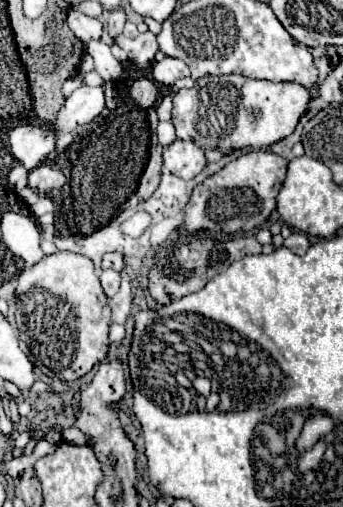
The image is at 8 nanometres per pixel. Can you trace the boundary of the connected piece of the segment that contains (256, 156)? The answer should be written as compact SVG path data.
M253 151L237 157L193 189L191 199L183 209L185 219L177 227L177 231L181 229L183 235L195 235L199 231L239 235L261 227L275 209L275 195L279 193L285 173L287 159L275 153Z

